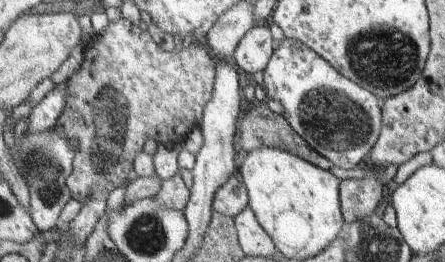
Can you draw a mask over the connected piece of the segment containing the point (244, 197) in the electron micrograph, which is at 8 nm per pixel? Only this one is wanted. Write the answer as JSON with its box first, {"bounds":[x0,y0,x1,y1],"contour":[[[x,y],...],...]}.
{"bounds":[213,176,249,218],"contour":[[[232,176],[218,189],[213,199],[213,211],[235,218],[249,205],[249,193],[245,183]]]}

